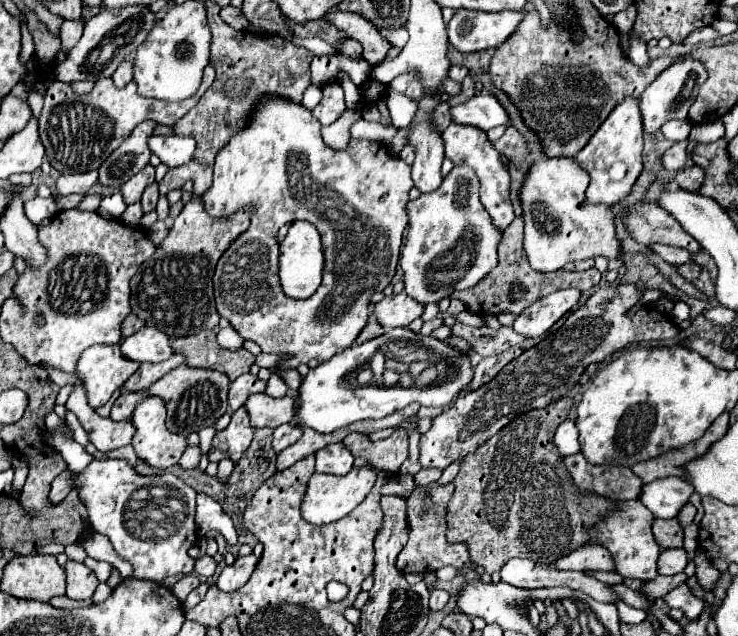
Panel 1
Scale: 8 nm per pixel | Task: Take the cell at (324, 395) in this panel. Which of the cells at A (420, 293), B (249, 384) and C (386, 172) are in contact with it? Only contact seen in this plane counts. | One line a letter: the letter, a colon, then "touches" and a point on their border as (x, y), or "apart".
A: apart
B: apart
C: touches (338, 353)

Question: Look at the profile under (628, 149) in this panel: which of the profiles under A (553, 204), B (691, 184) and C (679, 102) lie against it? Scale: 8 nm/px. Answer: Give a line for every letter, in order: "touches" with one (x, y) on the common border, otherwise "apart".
A: touches (588, 183)
B: apart
C: touches (641, 115)

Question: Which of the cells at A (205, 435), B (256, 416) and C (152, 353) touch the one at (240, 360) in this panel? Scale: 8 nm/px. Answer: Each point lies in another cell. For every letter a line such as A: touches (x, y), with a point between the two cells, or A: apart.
A: apart
B: apart
C: touches (171, 346)

